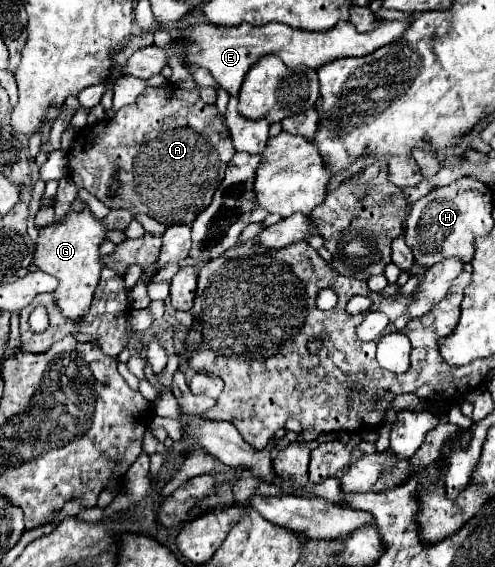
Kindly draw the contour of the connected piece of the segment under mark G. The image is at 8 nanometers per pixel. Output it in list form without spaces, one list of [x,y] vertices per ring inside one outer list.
[[[84,209],[80,213],[70,211],[64,223],[54,223],[52,227],[40,229],[34,263],[40,271],[58,279],[54,301],[66,319],[78,321],[90,309],[94,287],[98,285],[102,269],[102,255],[98,249],[104,241],[104,233],[106,229],[102,225],[102,219],[96,219],[90,209]]]

